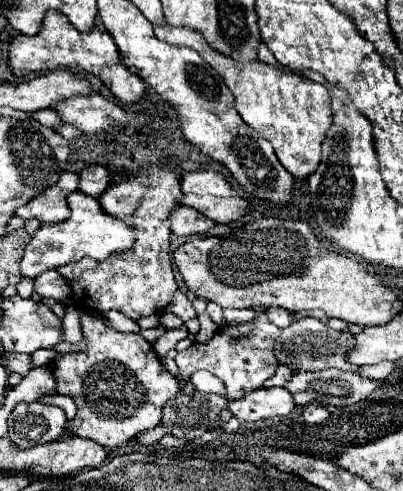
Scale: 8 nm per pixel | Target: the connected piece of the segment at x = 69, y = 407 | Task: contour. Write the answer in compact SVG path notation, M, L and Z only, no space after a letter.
M53 395L50 397L45 397L39 400L39 403L42 404L52 404L58 407L61 407L68 420L73 419L77 413L77 407L70 397L63 396L63 395Z

